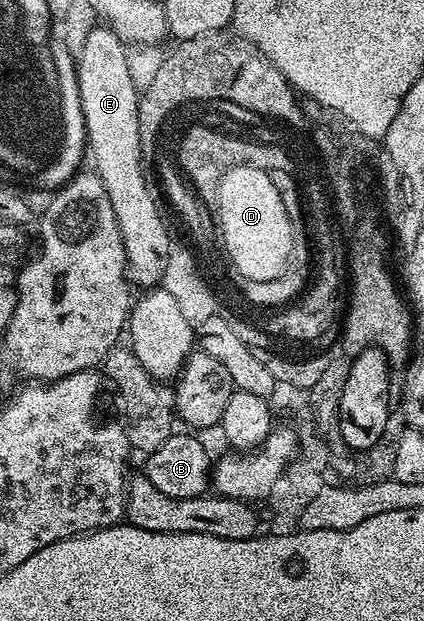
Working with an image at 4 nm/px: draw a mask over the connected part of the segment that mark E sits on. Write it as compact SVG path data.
M92 28L85 46L78 53L78 90L81 92L82 114L85 116L87 151L96 163L94 171L102 186L106 186L106 194L110 194L110 206L114 206L114 218L118 218L118 230L126 250L131 283L141 284L141 289L151 290L161 283L174 240L168 237L168 228L160 217L156 196L144 173L143 160L146 160L146 156L140 151L138 126L141 93L136 92L130 80L127 50L125 41L112 28Z

